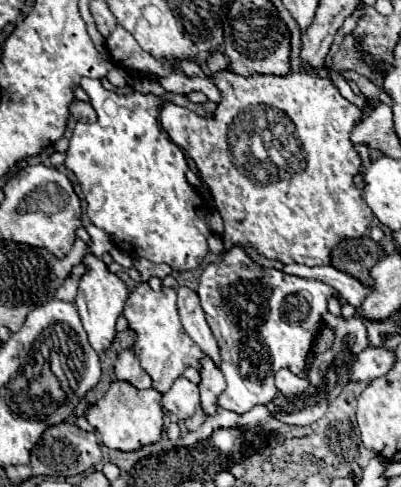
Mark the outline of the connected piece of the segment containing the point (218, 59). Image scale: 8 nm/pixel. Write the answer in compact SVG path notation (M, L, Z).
M219 50L211 54L211 58L209 58L209 70L211 70L211 74L227 70L227 60L225 60L225 56Z

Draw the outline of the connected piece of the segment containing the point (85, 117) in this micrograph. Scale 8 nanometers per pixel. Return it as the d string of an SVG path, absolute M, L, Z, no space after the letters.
M73 102L69 110L71 110L71 118L75 118L77 122L95 122L97 120L97 114L89 102Z

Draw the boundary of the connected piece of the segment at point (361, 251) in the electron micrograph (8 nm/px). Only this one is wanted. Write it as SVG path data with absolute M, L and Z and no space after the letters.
M367 236L349 238L339 242L339 246L333 250L331 266L355 276L365 286L373 286L373 278L369 276L369 272L383 254L383 248Z

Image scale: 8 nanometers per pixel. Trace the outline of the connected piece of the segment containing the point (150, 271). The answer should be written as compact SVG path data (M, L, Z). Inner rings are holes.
M135 258L135 268L141 272L141 278L147 282L151 276L159 276L159 278L165 278L167 274L171 274L173 270L167 266L167 264L153 264L151 260L147 258Z

